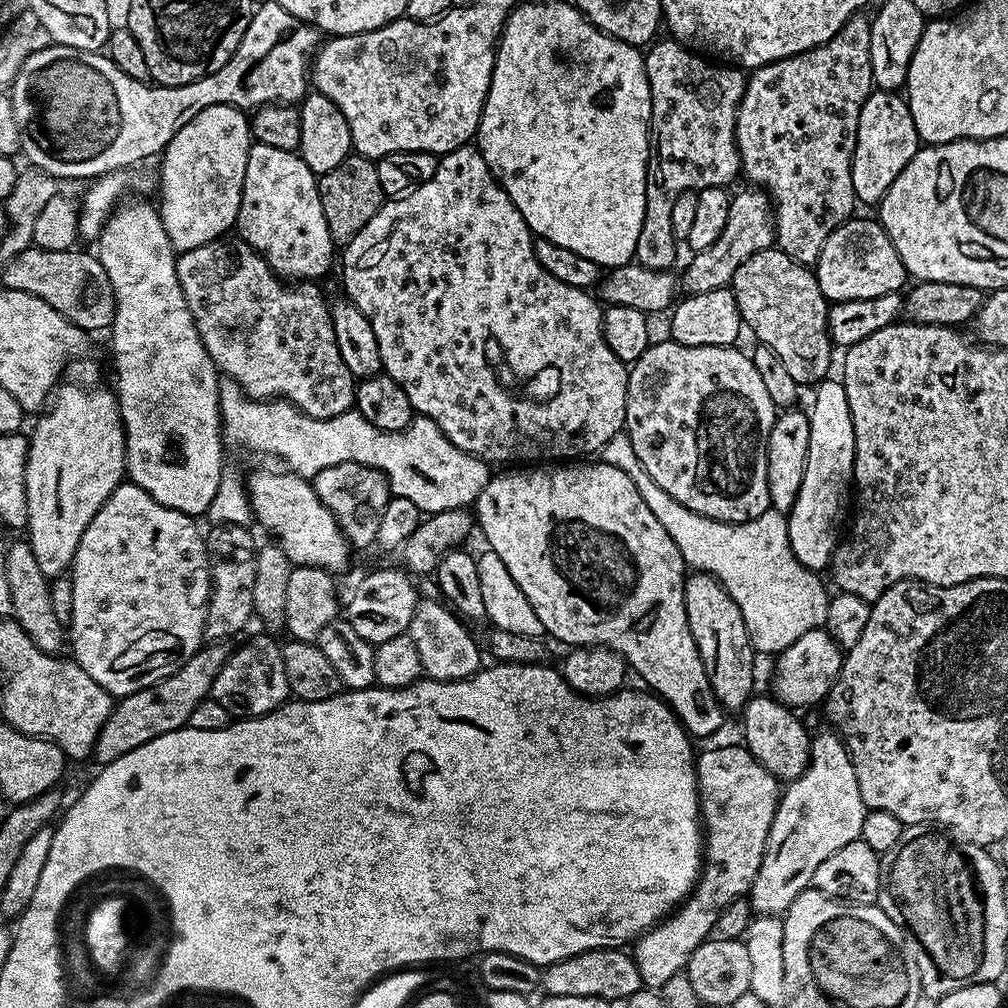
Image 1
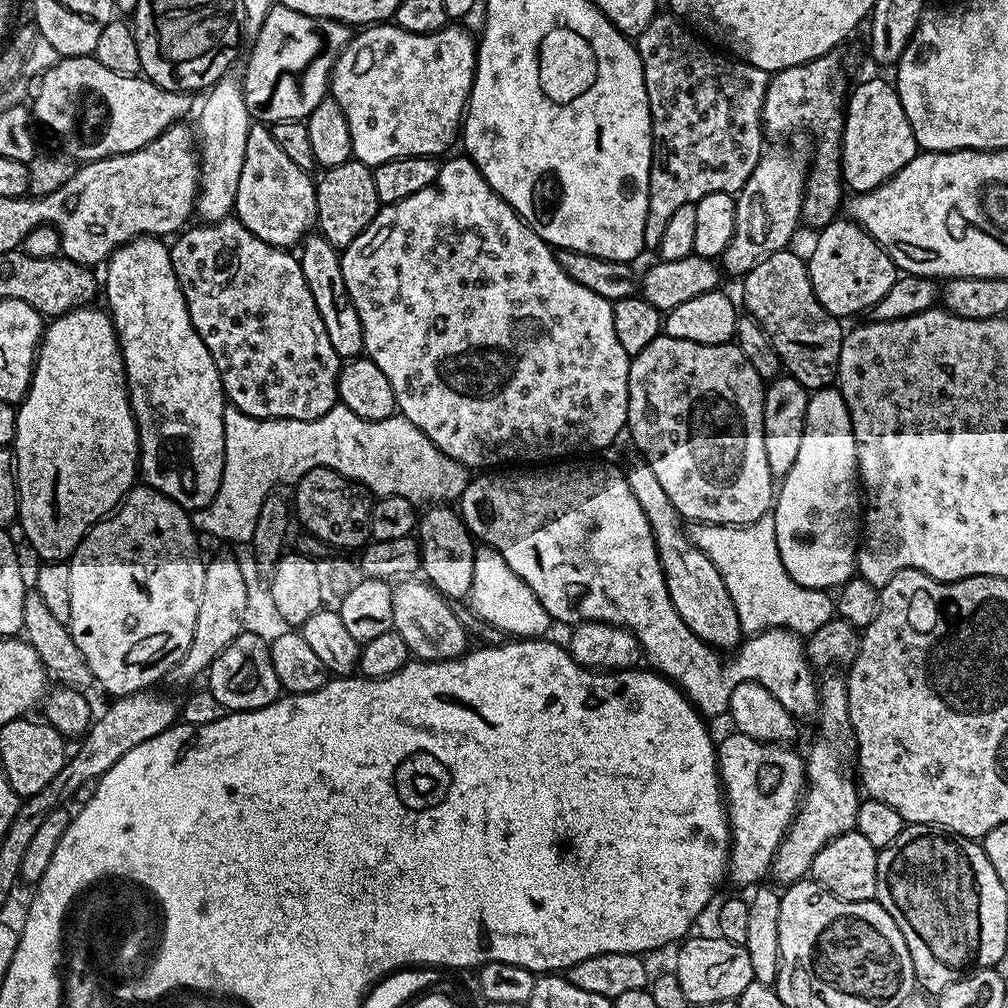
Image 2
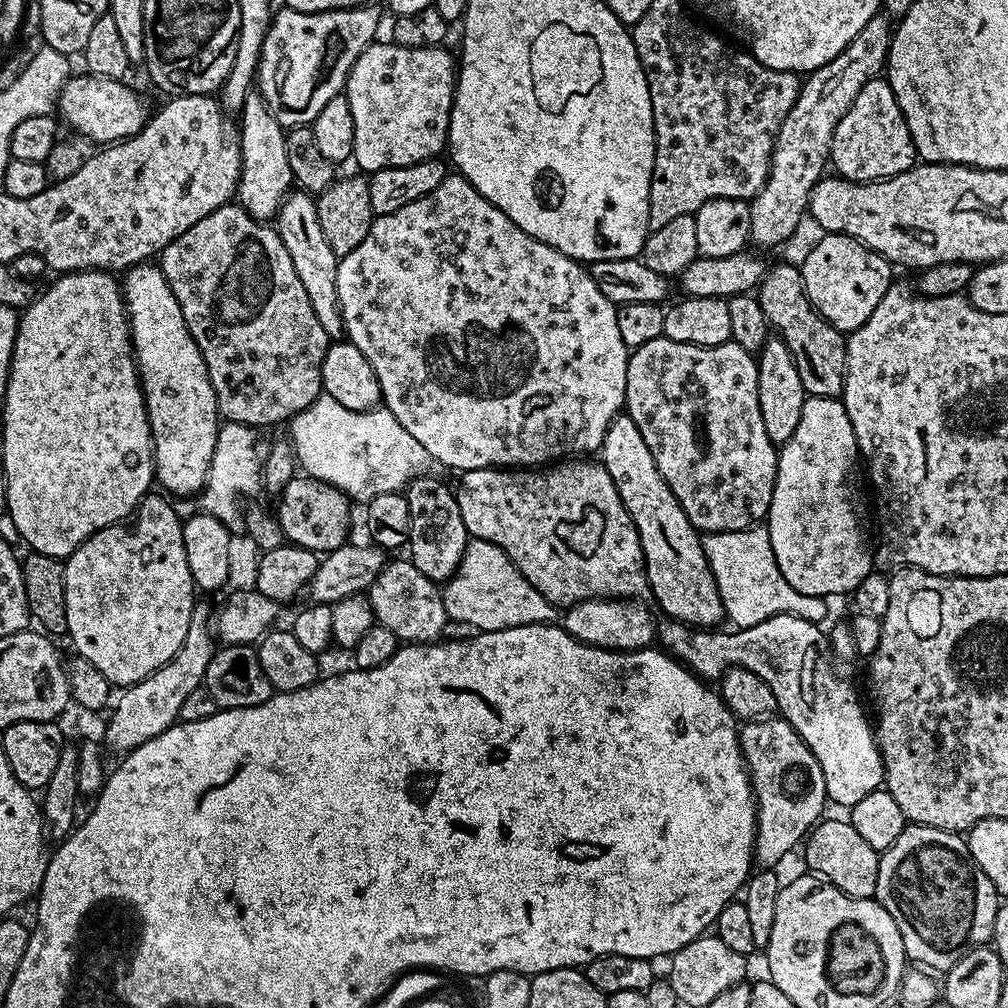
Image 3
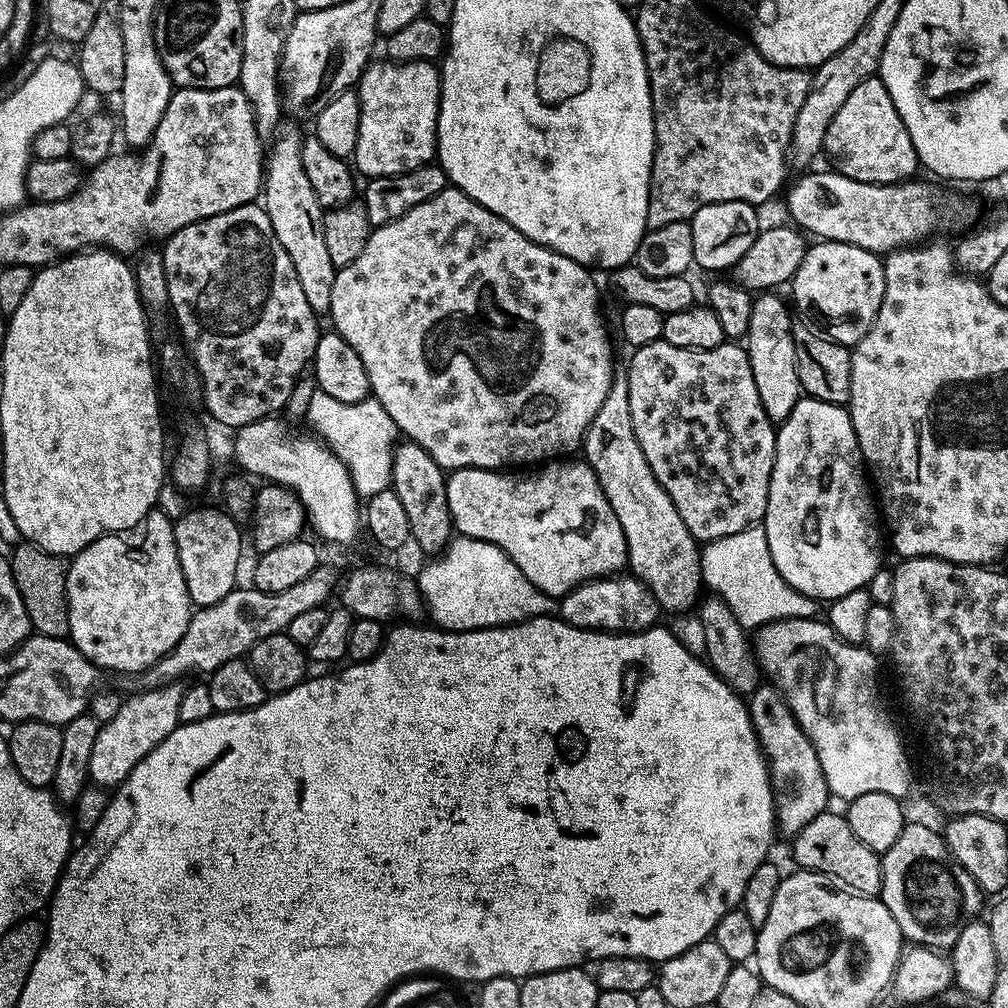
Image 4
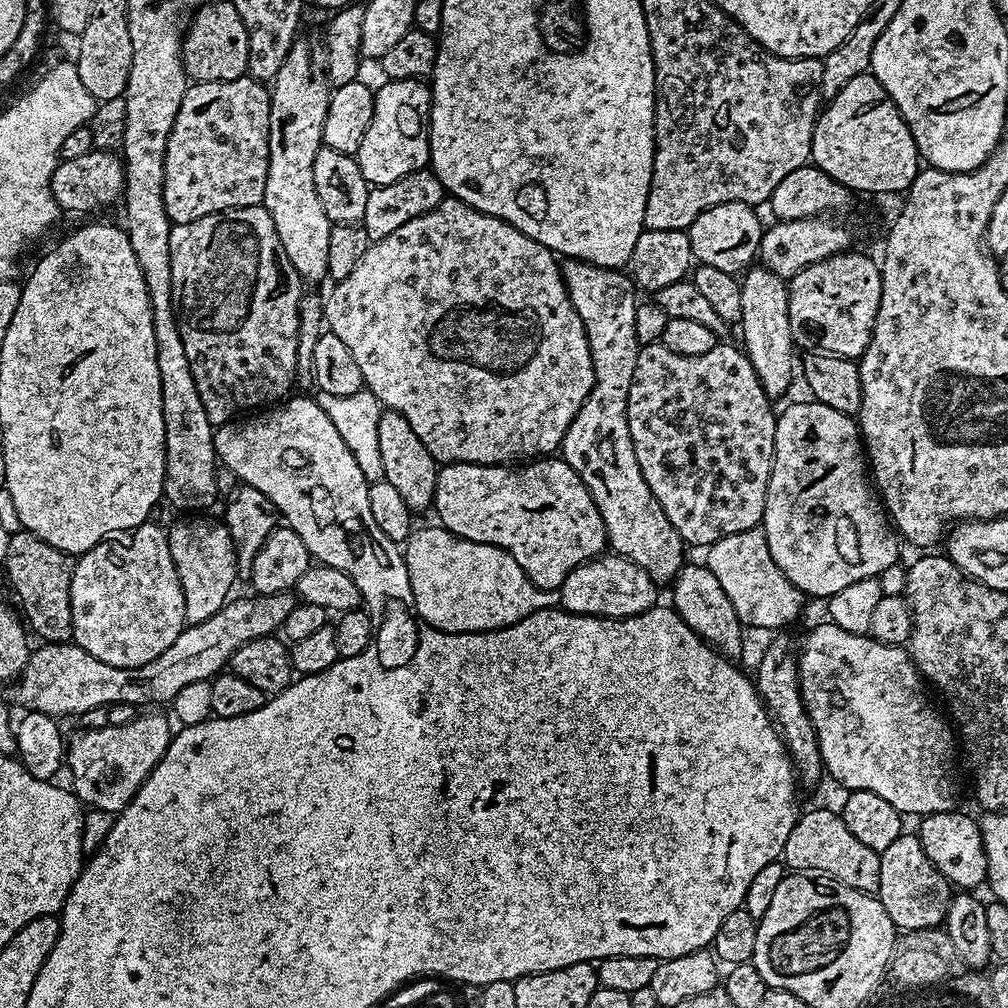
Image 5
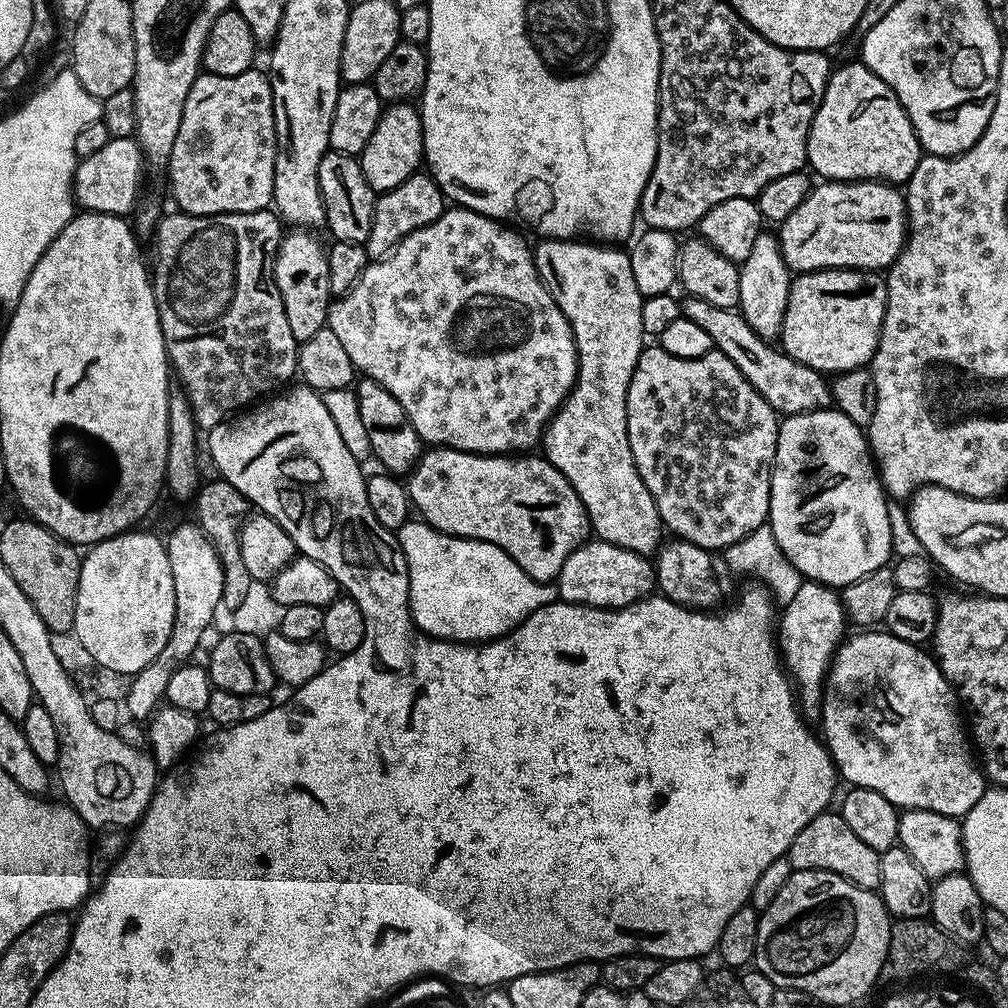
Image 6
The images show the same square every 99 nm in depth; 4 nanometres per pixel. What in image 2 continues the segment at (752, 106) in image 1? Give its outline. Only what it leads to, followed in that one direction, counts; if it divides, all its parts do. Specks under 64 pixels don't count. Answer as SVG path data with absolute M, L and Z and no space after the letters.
M836 54L819 56L775 73L769 79L760 111L762 127L769 137L780 136L787 128L809 128L816 135L816 157L810 160L802 211L803 223L813 224L816 230L837 219L839 212L836 211L839 208L841 211L845 199L846 185L840 174L840 140L844 136L845 111L844 68Z

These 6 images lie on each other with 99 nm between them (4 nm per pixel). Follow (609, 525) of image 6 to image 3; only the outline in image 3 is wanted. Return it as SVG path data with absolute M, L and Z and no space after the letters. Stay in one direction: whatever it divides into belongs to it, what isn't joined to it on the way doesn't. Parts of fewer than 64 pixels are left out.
M627 414L616 416L610 422L598 460L610 474L638 530L650 596L656 599L655 607L668 615L665 617L689 626L708 630L719 625L716 623L725 619L724 607L704 553L701 533L686 518L678 498L674 498L670 486L666 486L662 474L658 474L646 438L642 438L638 426L634 426Z

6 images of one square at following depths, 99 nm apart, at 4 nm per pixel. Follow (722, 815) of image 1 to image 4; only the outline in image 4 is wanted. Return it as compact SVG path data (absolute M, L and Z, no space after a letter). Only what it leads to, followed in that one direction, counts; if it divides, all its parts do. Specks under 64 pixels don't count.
M761 683L747 701L748 713L760 743L760 749L768 757L768 773L772 783L772 793L776 803L778 828L788 838L794 838L809 822L814 822L818 814L828 807L830 793L826 786L826 774L822 774L822 762L818 762L818 754L806 738L802 726L794 718L784 695L771 683Z

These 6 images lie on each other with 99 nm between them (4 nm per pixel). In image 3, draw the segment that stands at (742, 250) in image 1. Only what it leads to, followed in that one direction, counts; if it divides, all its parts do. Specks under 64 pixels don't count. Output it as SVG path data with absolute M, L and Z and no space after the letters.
M878 14L850 38L846 50L826 66L807 73L801 83L800 92L796 95L790 114L782 122L772 147L772 164L768 167L768 177L758 195L753 196L750 210L750 230L748 235L757 249L776 248L783 240L788 240L796 232L800 219L805 219L808 211L808 198L812 187L825 175L824 164L829 163L832 151L832 139L838 122L850 110L858 90L866 82L881 75L888 58L888 47L892 44L893 25L889 17Z

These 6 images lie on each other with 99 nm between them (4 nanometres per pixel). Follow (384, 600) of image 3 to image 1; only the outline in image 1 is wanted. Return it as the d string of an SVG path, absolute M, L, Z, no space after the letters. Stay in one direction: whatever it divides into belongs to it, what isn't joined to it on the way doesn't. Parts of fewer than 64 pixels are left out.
M421 599L414 610L414 618L410 618L407 636L412 639L414 646L418 646L418 658L422 658L424 676L429 680L465 680L479 672L482 667L480 661L481 645L476 645L474 637L468 633L469 625L461 620L451 608L445 606L439 599Z

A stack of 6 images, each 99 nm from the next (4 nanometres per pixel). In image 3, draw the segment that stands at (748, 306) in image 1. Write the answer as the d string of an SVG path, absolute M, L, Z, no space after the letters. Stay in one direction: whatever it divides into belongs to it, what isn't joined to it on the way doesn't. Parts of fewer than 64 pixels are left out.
M795 263L776 264L773 268L771 265L760 281L758 299L775 335L786 342L795 360L805 393L808 396L839 397L844 391L846 336L830 326L808 301L799 267Z

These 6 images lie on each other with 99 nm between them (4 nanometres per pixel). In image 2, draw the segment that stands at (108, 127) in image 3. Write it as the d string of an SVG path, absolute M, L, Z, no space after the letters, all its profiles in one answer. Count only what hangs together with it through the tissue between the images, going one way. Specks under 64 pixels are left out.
M95 55L65 56L54 66L50 66L39 77L40 85L36 88L36 97L30 100L32 119L39 131L48 135L52 144L57 144L64 156L75 162L101 160L107 156L117 156L145 148L158 134L167 128L179 124L184 115L192 108L193 97L186 92L175 92L151 84L143 75L123 76L114 74L114 70L106 70Z

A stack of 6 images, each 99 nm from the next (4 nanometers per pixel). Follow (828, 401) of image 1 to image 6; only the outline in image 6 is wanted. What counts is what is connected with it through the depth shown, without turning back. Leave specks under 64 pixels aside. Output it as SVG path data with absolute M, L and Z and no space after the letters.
M829 406L785 416L779 421L767 523L772 525L782 554L790 558L805 580L816 580L819 584L842 590L858 578L866 578L866 574L885 567L893 559L888 504L890 500L880 483L880 473L865 429L850 422L846 414Z

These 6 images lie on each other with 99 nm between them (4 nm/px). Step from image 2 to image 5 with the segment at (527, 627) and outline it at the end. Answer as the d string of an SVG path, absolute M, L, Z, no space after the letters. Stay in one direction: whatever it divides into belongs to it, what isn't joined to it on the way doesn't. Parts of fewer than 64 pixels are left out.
M443 526L435 527L417 527L402 548L406 570L410 574L416 613L430 626L443 632L493 632L496 628L509 628L514 622L538 610L559 605L559 591L534 586L522 566L518 566L518 562L514 562L514 558L510 558L510 554L501 548L464 540Z

